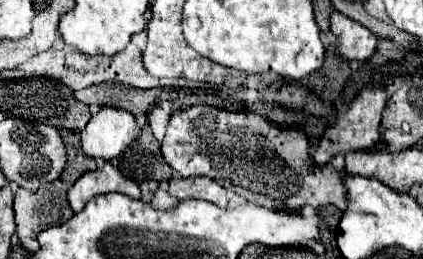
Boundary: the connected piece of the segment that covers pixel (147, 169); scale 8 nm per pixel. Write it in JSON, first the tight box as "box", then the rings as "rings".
{"box":[120,126,172,182],"rings":[[[150,126],[142,128],[140,138],[136,140],[138,150],[142,152],[140,158],[124,158],[120,162],[120,170],[126,174],[126,178],[134,182],[144,182],[144,180],[170,180],[172,178],[172,168],[166,164],[160,152],[158,140],[152,136]]]}

